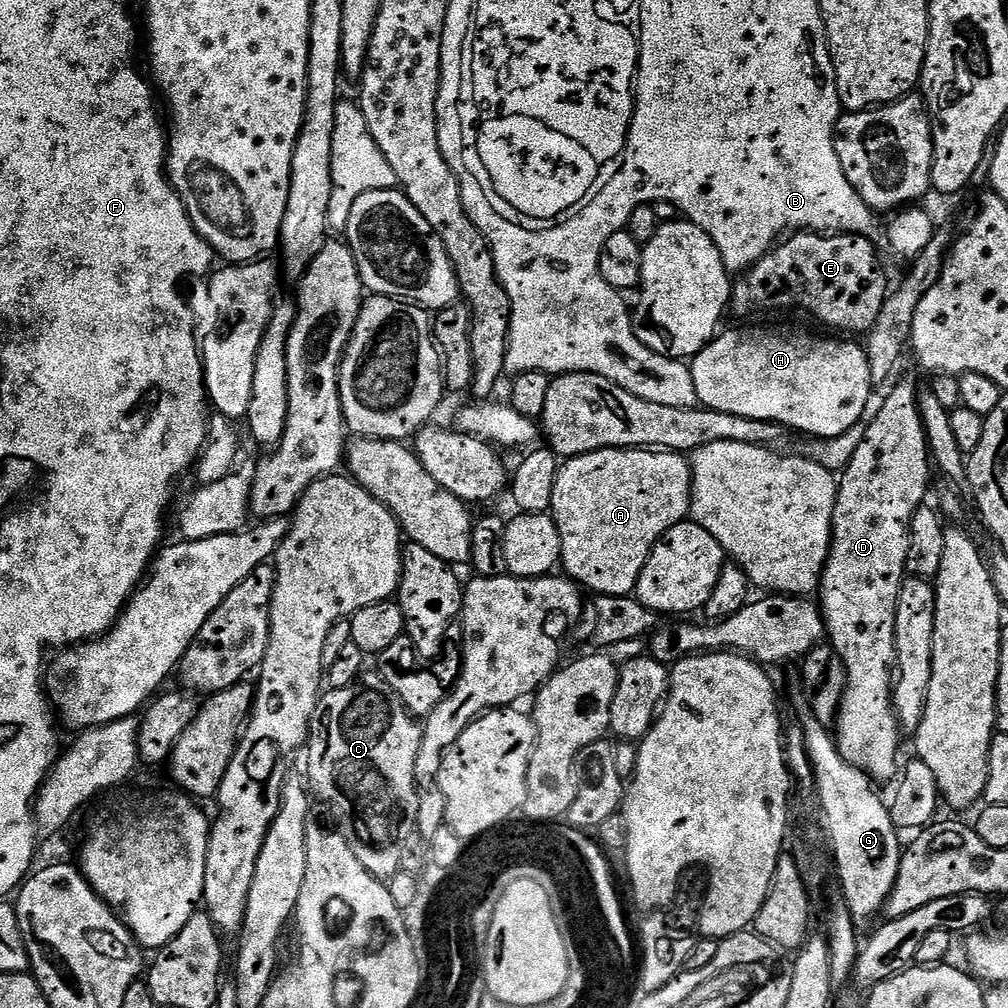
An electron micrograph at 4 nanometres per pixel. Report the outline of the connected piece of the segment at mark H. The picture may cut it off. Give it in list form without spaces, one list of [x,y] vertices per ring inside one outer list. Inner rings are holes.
[[[736,328],[733,332],[723,332],[690,360],[696,399],[703,407],[747,420],[765,420],[767,424],[779,424],[785,430],[793,428],[812,436],[808,438],[846,434],[850,426],[865,419],[864,411],[874,385],[867,353],[860,344],[851,344],[848,338],[827,340],[808,332],[779,332],[776,328]]]

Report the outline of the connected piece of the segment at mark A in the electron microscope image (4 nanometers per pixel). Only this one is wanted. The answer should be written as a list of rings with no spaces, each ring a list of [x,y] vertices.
[[[603,448],[597,452],[587,452],[581,456],[565,459],[558,470],[558,478],[554,484],[554,498],[552,499],[551,518],[558,526],[562,538],[562,554],[560,564],[567,579],[575,582],[581,589],[589,588],[596,596],[632,596],[636,590],[636,583],[640,580],[642,570],[654,550],[654,546],[664,537],[666,530],[685,523],[692,511],[692,465],[687,455],[667,450],[653,450],[651,448]]]

